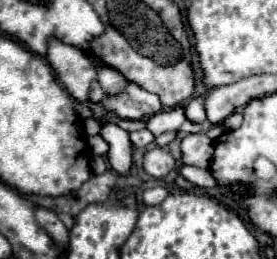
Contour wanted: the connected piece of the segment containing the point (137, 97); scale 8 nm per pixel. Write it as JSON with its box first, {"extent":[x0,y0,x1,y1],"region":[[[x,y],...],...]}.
{"extent":[101,84,161,120],"region":[[[127,84],[119,94],[105,94],[101,104],[125,120],[145,120],[161,112],[159,96],[143,90],[137,84]]]}

